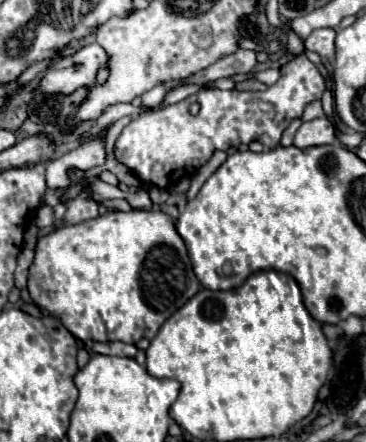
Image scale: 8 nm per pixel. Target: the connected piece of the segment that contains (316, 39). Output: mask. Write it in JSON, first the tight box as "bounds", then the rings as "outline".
{"bounds":[304,29,336,59],"outline":[[[316,29],[304,41],[306,51],[314,51],[322,59],[330,59],[330,57],[334,57],[334,37],[336,37],[334,29]]]}

